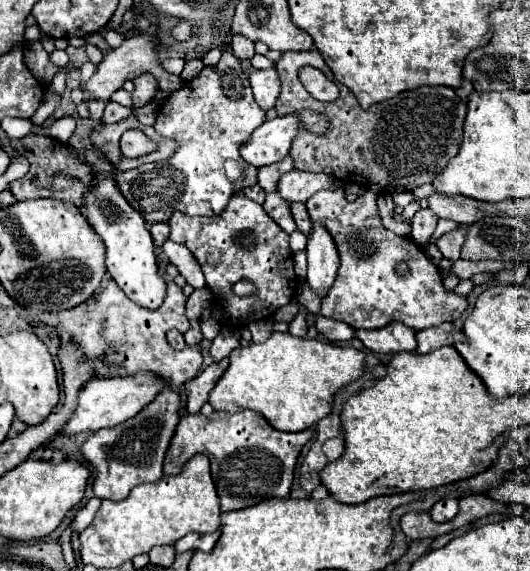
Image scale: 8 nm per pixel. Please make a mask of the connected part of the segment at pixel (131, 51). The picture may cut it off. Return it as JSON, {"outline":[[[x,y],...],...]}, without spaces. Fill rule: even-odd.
{"outline":[[[132,36],[132,38],[126,38],[126,40],[122,42],[122,46],[112,48],[112,50],[104,56],[104,60],[96,66],[92,78],[84,82],[84,90],[88,92],[90,98],[88,98],[88,100],[82,100],[80,104],[76,104],[78,116],[80,116],[80,118],[88,118],[88,114],[90,114],[90,112],[88,112],[88,102],[90,102],[90,100],[108,102],[110,96],[112,96],[116,90],[120,90],[126,80],[134,80],[138,74],[144,74],[144,72],[154,74],[154,78],[158,80],[160,90],[166,92],[166,94],[170,94],[170,92],[174,92],[174,90],[178,90],[178,88],[182,86],[180,76],[172,76],[172,74],[168,74],[168,72],[162,70],[160,62],[158,62],[158,58],[156,58],[156,46],[154,46],[152,38],[150,38],[150,36]]]}

